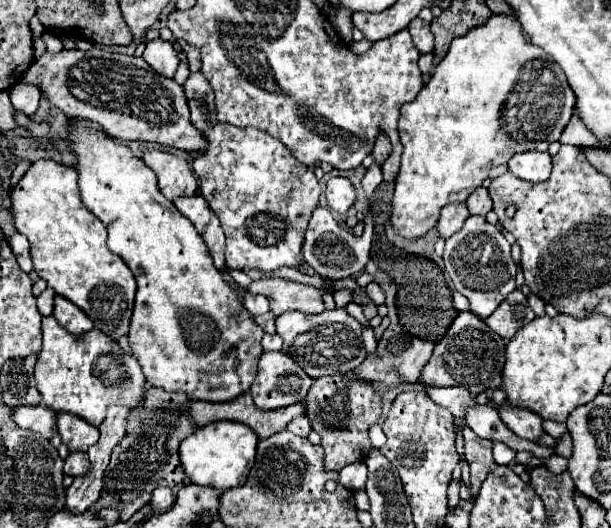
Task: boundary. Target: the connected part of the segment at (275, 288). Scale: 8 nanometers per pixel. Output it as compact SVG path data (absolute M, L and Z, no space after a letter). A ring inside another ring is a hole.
M279 277L259 279L259 281L253 281L247 291L267 297L273 303L273 309L269 309L269 311L275 317L279 317L285 311L321 313L325 309L321 289L303 285L303 283L295 283L289 279L279 279Z

